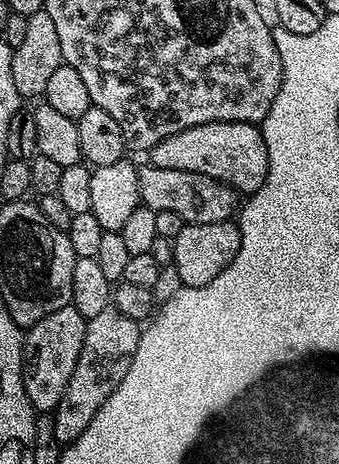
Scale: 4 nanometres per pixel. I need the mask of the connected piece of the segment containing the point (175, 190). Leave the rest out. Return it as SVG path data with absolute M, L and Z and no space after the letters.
M152 163L139 171L139 194L144 207L155 213L171 210L179 214L185 224L214 224L233 220L239 208L238 193L229 184L207 174L195 174L191 170L163 170Z

